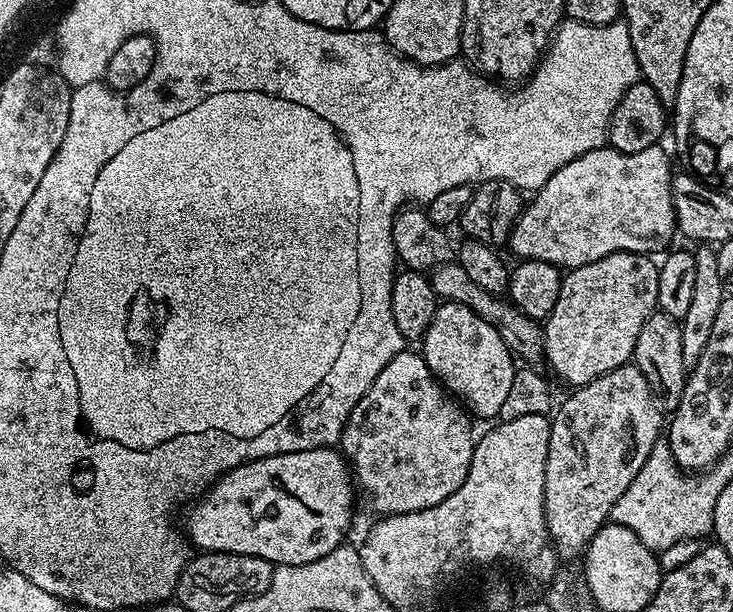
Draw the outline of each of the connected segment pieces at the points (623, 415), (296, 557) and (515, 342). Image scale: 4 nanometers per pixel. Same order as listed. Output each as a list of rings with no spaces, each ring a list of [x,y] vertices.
[[[632,362],[610,370],[594,378],[594,382],[583,384],[569,393],[561,404],[559,401],[550,420],[544,483],[544,517],[548,539],[561,561],[572,560],[575,556],[577,559],[587,548],[594,533],[609,523],[614,502],[622,498],[654,446],[661,443],[662,429],[666,424],[666,416],[663,416],[665,413],[656,393],[646,378],[642,378],[642,370],[638,370]]]
[[[332,446],[249,460],[225,472],[202,498],[191,505],[186,536],[200,547],[197,549],[201,553],[246,554],[262,558],[273,566],[309,564],[324,559],[326,554],[345,543],[347,536],[344,535],[352,524],[352,492],[354,481],[349,465]]]
[[[460,263],[439,264],[437,268],[432,269],[430,279],[434,294],[441,301],[466,306],[470,310],[474,310],[474,314],[478,314],[478,318],[482,318],[482,322],[490,322],[494,326],[494,330],[498,330],[502,342],[506,342],[506,346],[512,351],[513,357],[519,358],[528,366],[535,365],[537,363],[535,360],[539,361],[543,357],[543,327],[526,314],[522,314],[522,310],[514,307],[511,300],[490,294],[488,290],[482,290],[482,286],[476,285],[466,275],[466,270],[462,270]]]

